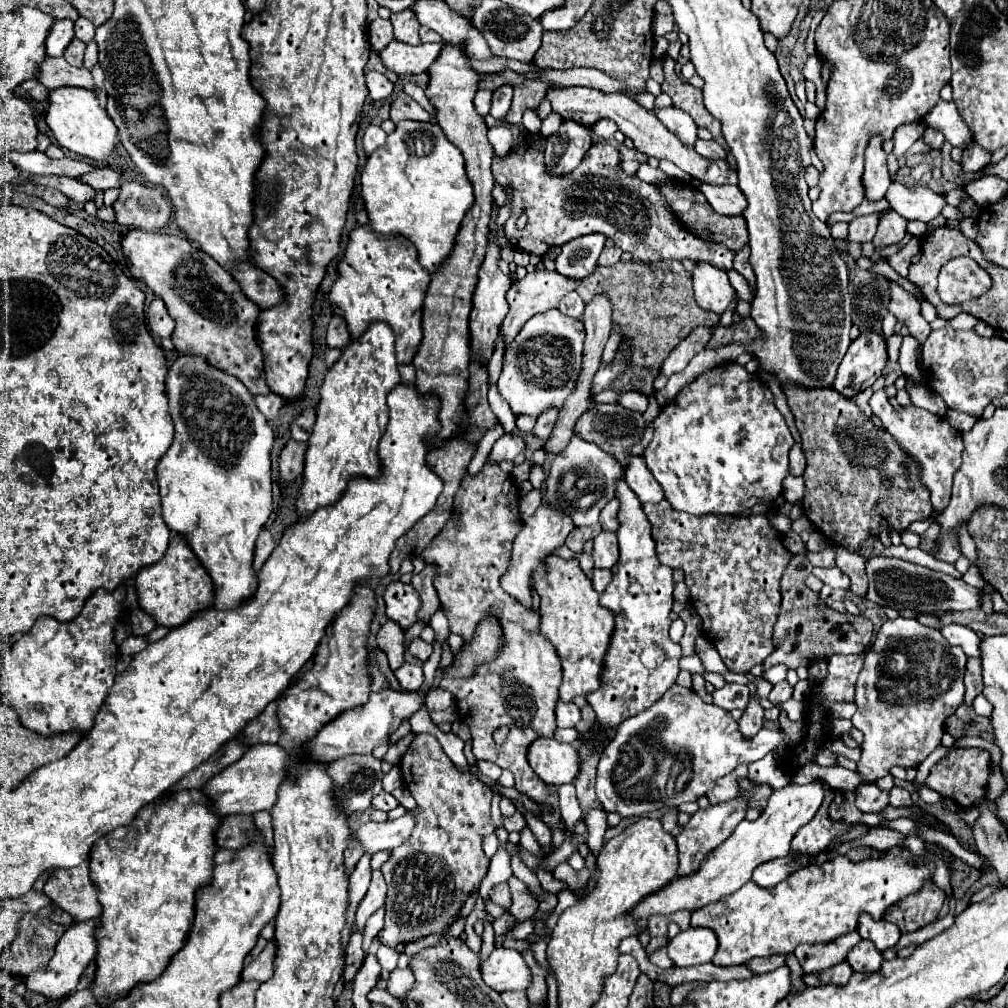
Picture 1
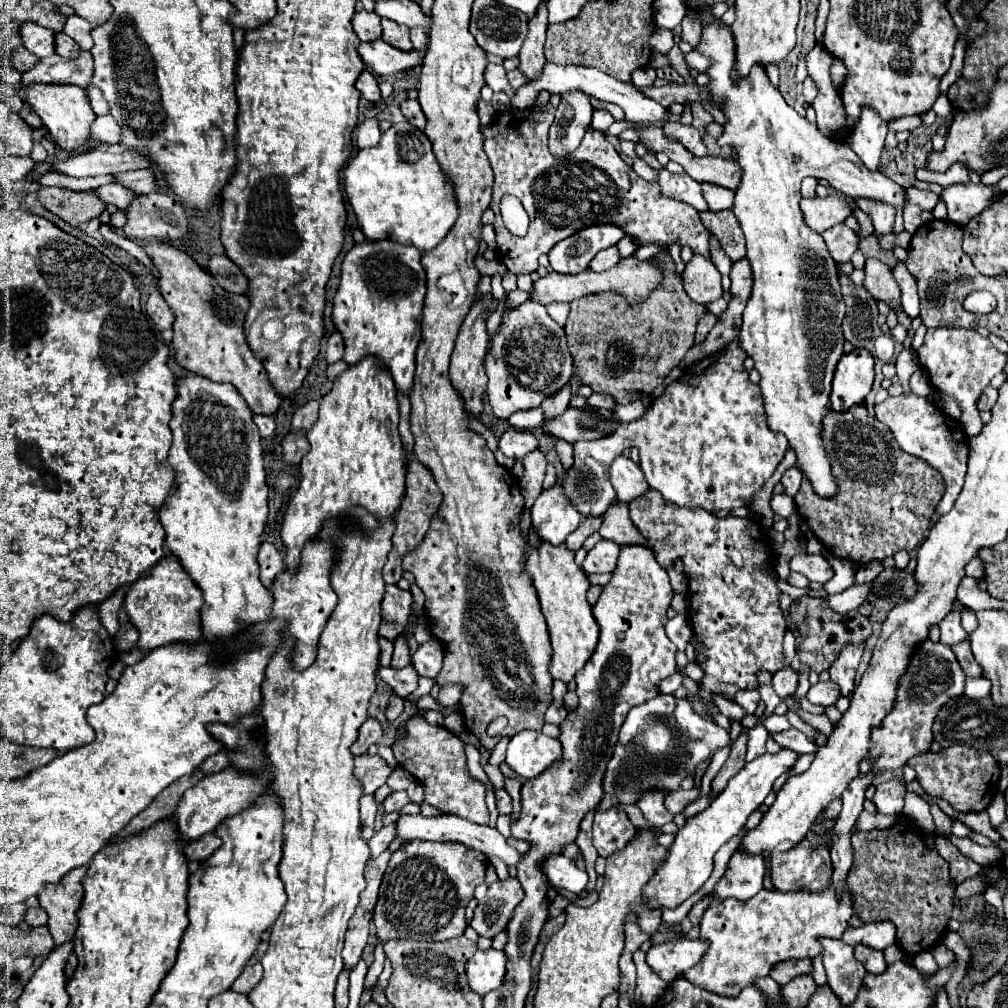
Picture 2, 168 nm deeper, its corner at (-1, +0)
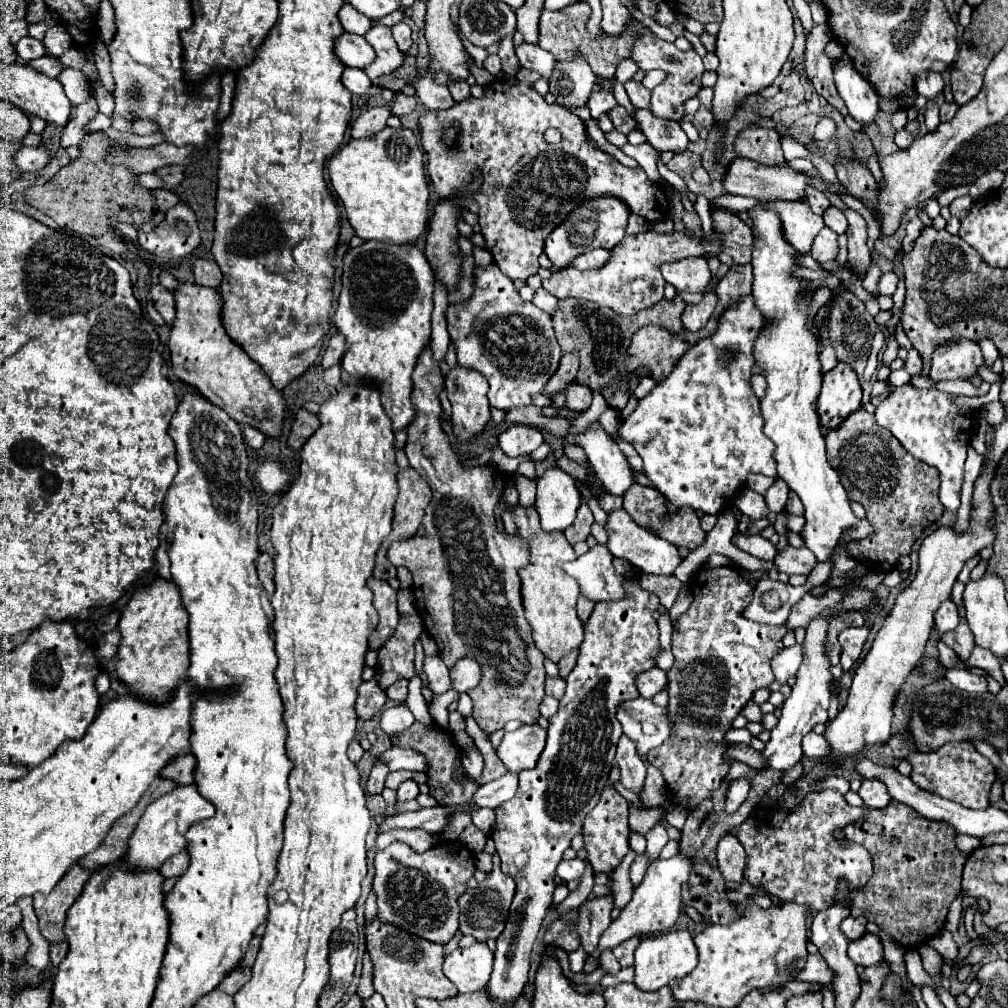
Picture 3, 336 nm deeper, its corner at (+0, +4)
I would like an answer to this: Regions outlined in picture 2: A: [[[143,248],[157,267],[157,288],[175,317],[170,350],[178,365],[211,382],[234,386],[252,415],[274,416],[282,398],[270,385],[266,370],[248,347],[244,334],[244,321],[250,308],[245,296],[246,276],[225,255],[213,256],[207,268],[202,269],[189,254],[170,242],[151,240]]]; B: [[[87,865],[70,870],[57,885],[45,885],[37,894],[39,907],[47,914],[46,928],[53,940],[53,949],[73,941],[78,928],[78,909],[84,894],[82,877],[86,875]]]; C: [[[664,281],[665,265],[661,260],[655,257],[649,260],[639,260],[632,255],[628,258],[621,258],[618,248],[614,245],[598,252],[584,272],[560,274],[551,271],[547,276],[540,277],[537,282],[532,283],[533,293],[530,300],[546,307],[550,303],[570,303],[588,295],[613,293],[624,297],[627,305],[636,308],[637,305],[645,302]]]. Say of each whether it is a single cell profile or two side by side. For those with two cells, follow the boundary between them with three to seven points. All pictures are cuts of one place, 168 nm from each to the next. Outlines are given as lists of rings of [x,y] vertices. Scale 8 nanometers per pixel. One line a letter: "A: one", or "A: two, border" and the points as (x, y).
A: two, border (204, 270), (226, 291), (244, 294)
B: one
C: two, border (621, 259), (614, 265), (599, 272), (588, 269)

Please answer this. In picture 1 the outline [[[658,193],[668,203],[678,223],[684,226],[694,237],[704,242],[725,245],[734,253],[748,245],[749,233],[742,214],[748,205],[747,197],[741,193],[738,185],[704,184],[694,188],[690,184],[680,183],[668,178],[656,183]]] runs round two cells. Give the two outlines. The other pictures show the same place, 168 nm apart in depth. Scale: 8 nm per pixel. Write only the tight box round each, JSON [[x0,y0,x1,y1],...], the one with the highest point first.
[[656,178,749,253],[700,184,748,216]]

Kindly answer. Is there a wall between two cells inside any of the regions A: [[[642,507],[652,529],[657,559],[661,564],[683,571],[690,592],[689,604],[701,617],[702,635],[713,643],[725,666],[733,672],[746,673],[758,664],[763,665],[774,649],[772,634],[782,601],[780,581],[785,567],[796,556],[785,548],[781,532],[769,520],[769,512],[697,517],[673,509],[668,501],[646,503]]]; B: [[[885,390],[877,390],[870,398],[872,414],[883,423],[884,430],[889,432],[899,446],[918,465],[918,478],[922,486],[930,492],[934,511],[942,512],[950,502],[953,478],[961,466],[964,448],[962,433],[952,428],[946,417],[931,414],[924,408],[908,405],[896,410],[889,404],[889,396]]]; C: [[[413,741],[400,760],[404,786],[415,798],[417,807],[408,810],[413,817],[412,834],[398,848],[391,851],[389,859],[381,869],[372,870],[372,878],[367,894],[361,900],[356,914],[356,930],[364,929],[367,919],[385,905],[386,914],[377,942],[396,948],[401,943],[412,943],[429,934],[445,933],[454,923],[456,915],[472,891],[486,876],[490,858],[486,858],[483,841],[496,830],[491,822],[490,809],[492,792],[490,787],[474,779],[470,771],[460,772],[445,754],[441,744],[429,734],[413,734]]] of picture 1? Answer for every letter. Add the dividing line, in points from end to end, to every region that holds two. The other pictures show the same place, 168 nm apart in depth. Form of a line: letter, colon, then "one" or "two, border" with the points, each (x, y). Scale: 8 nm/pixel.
A: one
B: one
C: two, border (381, 869), (380, 872), (387, 887), (384, 904)

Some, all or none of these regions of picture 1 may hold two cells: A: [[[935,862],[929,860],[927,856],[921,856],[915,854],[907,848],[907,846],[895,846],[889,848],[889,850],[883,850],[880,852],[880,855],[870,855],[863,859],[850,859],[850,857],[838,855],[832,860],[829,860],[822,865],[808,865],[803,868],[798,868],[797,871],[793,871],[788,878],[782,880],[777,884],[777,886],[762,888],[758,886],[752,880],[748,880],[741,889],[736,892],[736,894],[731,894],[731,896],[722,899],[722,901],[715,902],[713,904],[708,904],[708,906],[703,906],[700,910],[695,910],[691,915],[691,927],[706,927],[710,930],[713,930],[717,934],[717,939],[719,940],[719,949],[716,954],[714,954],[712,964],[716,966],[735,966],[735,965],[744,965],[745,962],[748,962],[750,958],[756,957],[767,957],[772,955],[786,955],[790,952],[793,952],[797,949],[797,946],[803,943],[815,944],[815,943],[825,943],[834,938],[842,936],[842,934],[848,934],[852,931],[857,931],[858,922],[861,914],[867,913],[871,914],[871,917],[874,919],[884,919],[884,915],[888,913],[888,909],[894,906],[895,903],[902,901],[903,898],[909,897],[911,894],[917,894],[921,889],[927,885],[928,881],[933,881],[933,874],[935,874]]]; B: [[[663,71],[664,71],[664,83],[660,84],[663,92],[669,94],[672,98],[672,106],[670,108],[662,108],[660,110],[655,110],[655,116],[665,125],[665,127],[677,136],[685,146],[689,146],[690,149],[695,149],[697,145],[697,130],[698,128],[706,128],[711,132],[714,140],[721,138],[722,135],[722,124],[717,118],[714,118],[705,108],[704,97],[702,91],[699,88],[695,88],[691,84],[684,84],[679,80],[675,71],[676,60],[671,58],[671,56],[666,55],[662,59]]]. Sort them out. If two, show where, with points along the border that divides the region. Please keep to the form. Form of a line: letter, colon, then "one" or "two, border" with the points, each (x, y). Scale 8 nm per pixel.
A: one
B: two, border (672, 105), (683, 109), (698, 127)

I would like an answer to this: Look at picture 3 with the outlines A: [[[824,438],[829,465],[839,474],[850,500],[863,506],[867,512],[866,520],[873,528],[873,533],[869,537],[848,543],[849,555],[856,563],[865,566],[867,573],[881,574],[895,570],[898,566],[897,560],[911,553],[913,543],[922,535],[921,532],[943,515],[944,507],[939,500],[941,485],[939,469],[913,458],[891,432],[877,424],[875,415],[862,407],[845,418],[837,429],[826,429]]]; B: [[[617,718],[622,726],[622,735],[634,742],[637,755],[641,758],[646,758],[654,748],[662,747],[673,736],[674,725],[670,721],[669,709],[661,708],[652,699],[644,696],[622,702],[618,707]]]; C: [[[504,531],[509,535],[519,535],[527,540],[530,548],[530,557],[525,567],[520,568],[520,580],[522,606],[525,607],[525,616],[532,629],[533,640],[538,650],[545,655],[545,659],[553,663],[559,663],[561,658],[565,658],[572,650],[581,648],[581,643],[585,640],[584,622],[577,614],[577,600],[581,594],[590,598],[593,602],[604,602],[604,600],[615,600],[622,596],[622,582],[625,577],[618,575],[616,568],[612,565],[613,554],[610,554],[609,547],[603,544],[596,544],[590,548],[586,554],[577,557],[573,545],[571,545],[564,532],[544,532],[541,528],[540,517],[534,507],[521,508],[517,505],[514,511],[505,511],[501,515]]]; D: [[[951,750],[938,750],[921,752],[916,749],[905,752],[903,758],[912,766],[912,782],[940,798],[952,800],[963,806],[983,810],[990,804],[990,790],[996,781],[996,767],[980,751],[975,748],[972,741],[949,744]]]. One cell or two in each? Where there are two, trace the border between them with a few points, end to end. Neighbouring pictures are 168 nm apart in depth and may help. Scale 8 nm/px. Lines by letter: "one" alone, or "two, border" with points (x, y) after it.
A: one
B: one
C: two, border (578, 557), (566, 562), (562, 567), (576, 580), (580, 586), (581, 593)
D: one

